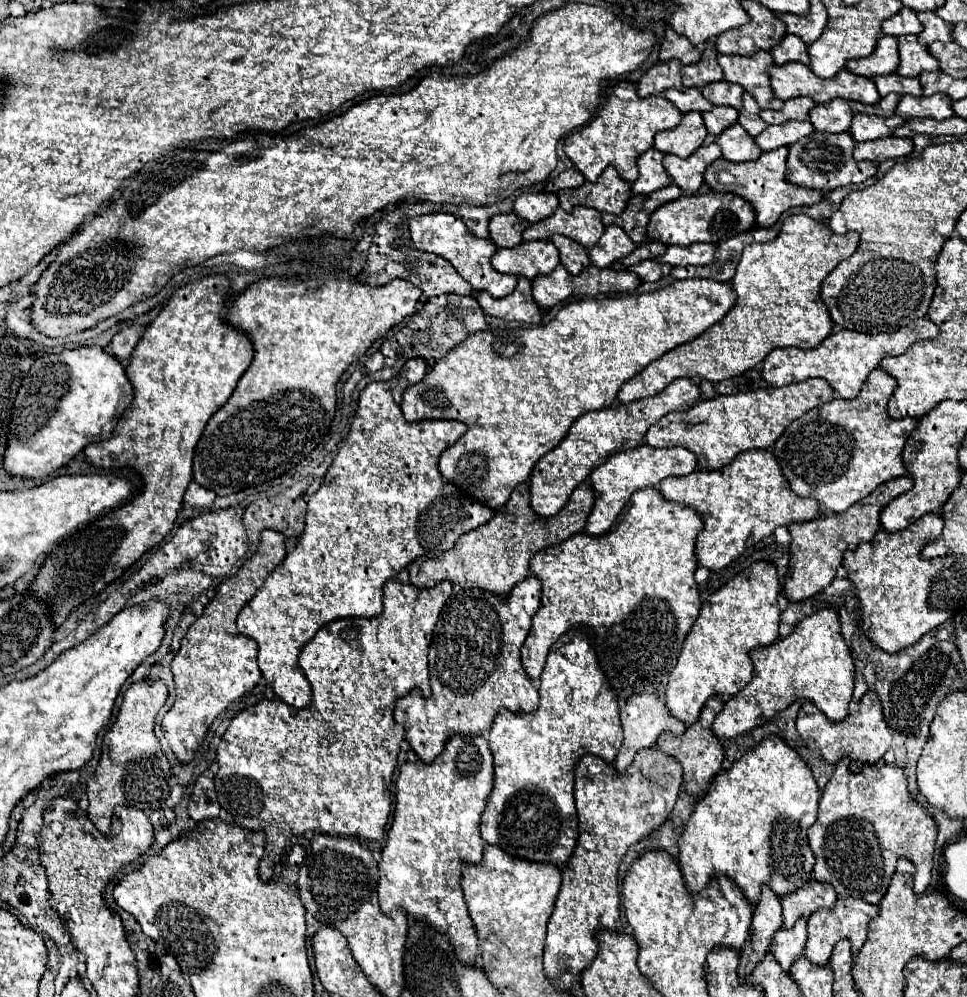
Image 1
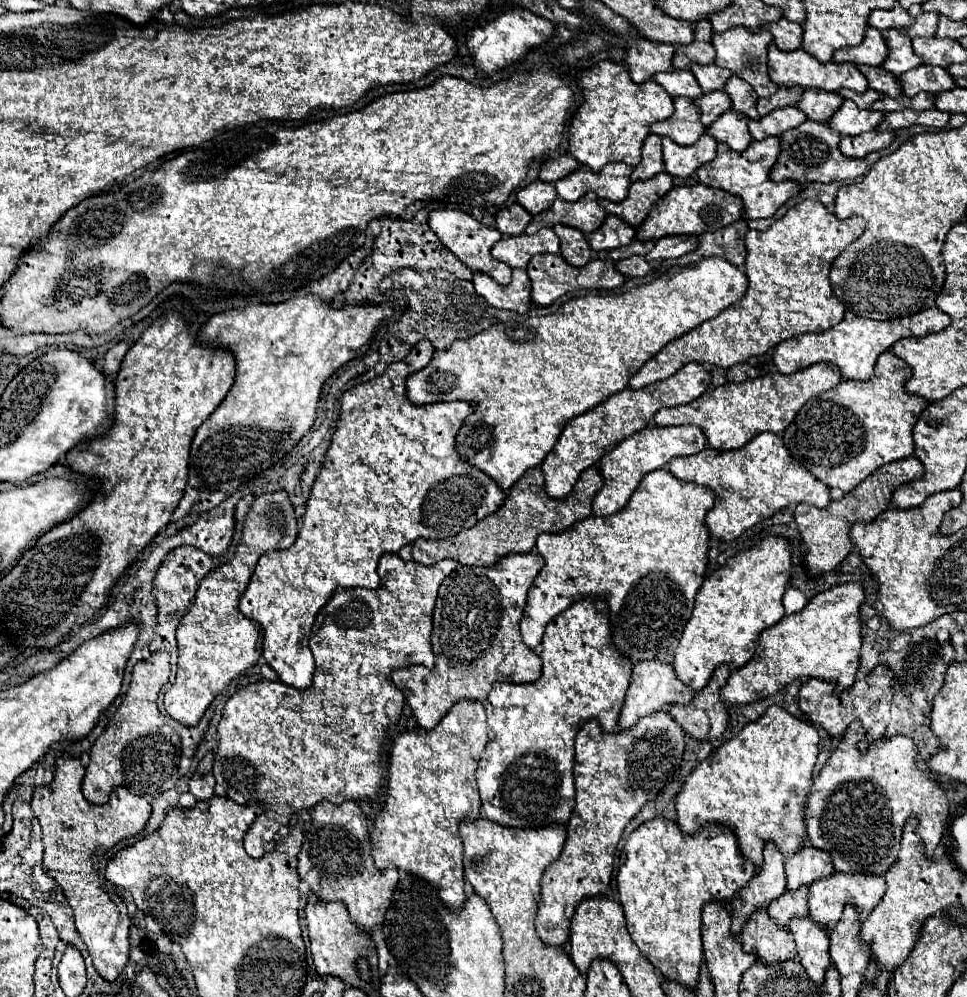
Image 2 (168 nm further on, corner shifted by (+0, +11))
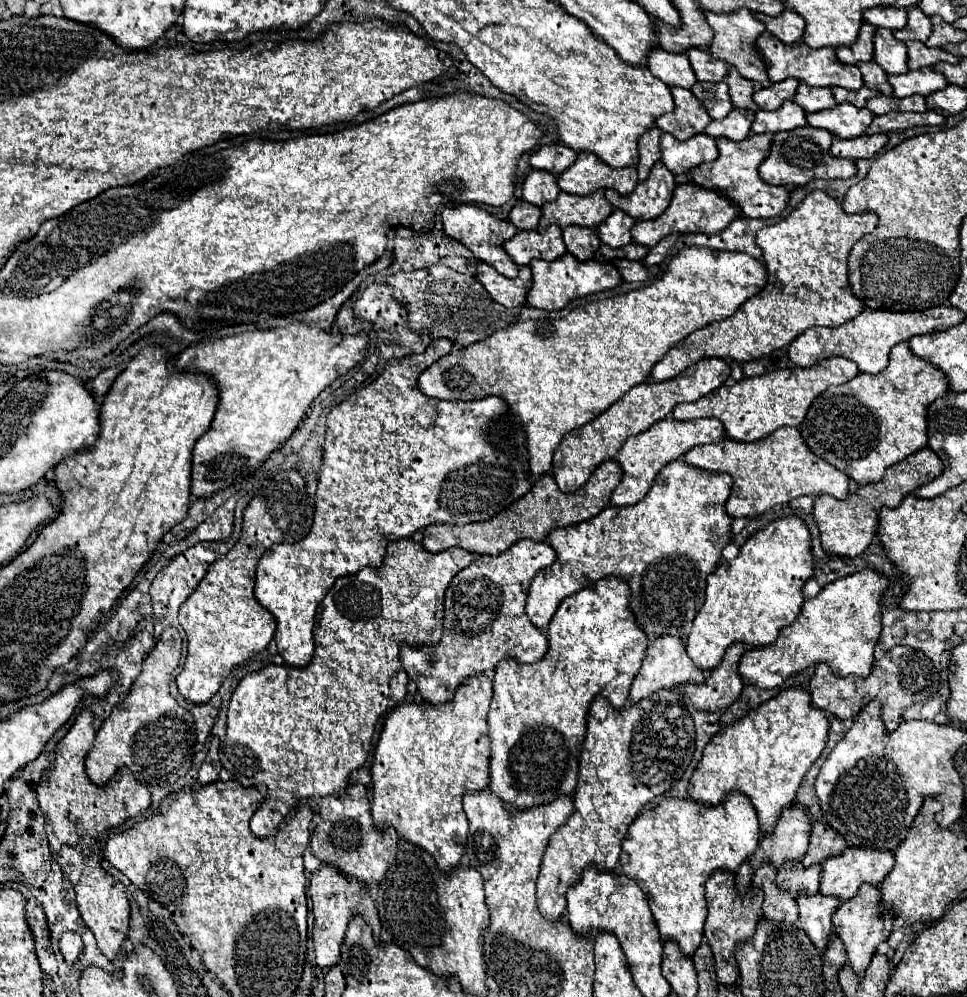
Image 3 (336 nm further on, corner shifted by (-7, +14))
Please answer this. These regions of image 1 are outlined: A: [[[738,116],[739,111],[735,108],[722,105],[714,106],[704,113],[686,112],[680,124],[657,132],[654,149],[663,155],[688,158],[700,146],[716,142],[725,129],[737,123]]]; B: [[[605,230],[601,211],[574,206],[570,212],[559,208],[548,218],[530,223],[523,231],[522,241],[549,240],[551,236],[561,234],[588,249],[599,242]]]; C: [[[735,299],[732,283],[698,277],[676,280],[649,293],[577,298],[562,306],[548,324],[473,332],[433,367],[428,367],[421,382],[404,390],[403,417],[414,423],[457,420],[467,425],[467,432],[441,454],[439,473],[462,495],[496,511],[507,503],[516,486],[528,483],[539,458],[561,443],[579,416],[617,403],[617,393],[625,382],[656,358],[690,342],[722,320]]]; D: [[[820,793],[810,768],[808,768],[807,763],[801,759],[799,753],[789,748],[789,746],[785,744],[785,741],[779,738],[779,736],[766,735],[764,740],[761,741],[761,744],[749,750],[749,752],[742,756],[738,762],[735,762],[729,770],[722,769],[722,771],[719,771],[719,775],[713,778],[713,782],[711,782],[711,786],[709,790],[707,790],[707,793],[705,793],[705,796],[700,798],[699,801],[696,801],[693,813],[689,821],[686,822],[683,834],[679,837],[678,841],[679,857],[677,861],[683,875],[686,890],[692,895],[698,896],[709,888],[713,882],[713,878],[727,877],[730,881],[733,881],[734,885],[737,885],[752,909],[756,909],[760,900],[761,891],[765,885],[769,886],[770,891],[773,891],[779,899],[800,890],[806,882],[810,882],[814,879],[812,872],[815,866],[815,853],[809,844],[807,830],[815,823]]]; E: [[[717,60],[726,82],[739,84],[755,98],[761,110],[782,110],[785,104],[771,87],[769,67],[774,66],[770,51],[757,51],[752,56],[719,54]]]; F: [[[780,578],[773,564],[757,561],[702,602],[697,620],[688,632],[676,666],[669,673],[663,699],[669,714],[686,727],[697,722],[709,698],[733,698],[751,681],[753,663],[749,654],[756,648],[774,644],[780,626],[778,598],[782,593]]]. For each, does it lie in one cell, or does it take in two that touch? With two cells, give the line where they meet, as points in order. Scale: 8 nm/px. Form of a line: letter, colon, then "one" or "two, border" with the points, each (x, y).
A: two, border (702, 113), (701, 117), (707, 132), (703, 140), (704, 144)
B: one
C: one
D: one
E: one
F: one

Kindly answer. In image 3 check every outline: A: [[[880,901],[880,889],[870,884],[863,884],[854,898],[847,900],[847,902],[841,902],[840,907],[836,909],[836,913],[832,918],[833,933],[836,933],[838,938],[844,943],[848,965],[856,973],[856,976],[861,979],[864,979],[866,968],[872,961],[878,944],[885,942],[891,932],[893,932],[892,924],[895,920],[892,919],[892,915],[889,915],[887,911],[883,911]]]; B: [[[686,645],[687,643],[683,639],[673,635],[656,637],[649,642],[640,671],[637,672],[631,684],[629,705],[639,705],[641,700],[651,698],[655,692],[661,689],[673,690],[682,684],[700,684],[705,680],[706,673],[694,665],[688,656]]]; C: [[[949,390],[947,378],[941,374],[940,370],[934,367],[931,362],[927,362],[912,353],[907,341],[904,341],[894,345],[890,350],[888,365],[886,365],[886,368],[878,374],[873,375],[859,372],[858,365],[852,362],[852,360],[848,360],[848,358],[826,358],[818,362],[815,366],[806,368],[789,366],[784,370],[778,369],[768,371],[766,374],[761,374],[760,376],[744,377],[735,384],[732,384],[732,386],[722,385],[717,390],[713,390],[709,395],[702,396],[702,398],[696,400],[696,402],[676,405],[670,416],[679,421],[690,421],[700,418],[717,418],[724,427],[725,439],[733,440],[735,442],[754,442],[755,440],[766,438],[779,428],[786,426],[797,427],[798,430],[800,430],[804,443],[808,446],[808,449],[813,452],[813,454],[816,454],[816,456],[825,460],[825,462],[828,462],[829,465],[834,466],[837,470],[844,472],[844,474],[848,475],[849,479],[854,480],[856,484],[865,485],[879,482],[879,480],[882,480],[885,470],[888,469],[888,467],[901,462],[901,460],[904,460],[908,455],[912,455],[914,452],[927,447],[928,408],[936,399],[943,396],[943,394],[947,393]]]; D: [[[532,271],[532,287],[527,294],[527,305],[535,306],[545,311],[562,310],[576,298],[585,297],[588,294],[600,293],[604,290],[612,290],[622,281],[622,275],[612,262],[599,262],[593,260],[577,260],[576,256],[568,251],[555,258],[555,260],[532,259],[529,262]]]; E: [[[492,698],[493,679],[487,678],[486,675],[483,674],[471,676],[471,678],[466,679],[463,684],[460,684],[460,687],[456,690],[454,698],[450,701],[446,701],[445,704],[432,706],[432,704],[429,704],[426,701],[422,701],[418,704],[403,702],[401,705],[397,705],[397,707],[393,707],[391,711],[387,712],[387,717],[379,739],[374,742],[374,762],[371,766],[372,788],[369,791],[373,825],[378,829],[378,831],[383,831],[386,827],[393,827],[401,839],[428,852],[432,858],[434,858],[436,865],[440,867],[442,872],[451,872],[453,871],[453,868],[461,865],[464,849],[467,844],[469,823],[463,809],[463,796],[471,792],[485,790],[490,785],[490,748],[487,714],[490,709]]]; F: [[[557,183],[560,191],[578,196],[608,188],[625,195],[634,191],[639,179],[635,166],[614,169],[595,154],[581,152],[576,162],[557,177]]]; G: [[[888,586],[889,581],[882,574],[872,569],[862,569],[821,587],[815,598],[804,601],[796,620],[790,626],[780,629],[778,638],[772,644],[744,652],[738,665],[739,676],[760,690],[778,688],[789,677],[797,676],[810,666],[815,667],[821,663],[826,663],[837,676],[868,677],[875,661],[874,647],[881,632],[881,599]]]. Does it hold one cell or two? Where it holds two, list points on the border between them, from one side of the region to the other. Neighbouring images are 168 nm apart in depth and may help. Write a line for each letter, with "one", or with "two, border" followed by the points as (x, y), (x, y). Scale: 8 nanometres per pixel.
A: one
B: one
C: two, border (859, 373), (844, 383), (832, 384), (825, 389), (809, 405), (797, 427)
D: one
E: one
F: one
G: one

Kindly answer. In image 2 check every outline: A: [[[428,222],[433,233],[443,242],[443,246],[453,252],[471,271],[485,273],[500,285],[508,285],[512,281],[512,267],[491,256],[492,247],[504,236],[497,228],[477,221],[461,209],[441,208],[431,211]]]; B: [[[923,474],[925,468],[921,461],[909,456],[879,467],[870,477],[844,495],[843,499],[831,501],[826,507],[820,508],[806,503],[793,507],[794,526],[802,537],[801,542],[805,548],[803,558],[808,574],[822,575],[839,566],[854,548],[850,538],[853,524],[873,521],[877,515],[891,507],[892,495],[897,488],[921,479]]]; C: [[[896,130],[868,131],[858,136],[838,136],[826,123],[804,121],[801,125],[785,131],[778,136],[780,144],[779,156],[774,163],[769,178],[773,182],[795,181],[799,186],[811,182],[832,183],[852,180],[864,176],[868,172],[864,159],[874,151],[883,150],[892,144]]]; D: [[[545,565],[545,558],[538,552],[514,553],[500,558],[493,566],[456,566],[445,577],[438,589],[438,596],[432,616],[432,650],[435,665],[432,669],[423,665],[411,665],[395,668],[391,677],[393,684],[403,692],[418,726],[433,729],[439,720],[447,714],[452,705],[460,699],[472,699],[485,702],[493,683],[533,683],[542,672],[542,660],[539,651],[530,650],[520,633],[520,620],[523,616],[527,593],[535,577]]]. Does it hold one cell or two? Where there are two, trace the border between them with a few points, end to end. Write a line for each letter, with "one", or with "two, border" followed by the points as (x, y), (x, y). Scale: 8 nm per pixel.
A: one
B: one
C: two, border (842, 136), (837, 143), (840, 151), (852, 158), (863, 158)
D: one

